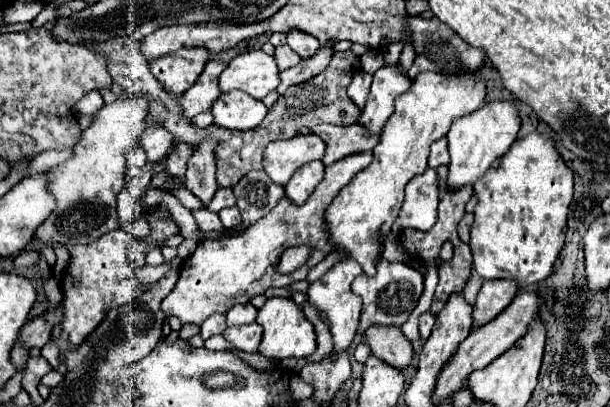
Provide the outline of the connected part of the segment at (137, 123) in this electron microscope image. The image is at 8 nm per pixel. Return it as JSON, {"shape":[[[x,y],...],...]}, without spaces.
{"shape":[[[144,95],[138,99],[124,97],[102,107],[96,113],[94,123],[82,131],[82,137],[74,145],[72,167],[64,161],[48,171],[48,191],[56,195],[56,211],[52,211],[52,215],[36,229],[34,239],[38,245],[54,247],[60,243],[72,247],[76,243],[92,243],[120,227],[116,199],[126,185],[126,149],[136,145],[138,135],[146,129],[146,113],[148,99]]]}

